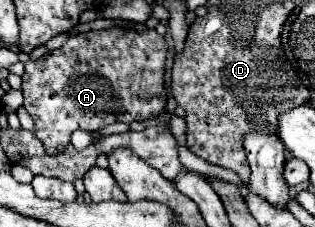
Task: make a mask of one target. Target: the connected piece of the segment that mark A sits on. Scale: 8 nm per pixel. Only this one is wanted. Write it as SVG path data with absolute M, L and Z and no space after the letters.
M109 28L109 30L91 30L69 38L61 48L45 54L39 60L29 60L25 64L23 74L23 106L35 120L35 136L43 142L47 154L61 154L67 144L69 136L75 130L101 130L103 126L115 122L143 122L149 118L157 118L165 112L165 60L167 60L167 44L163 36L155 30L135 32L123 28Z

